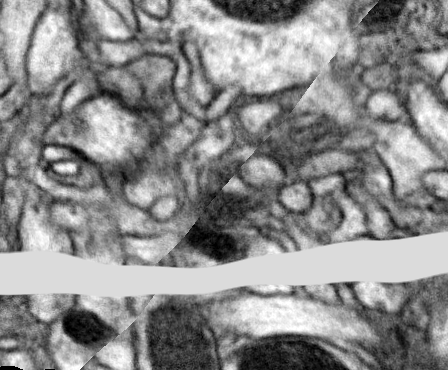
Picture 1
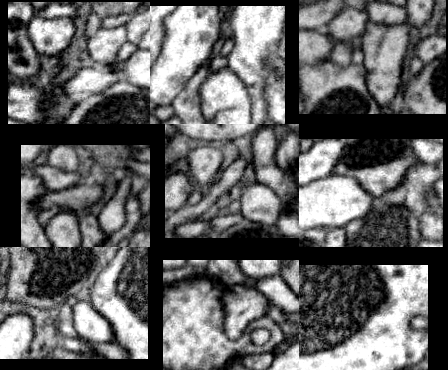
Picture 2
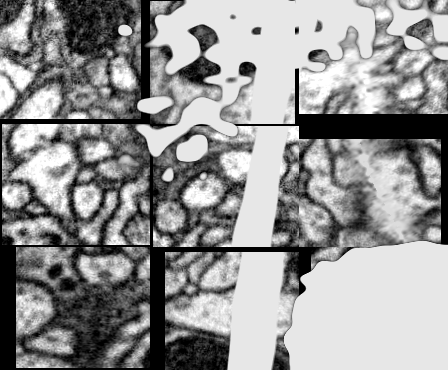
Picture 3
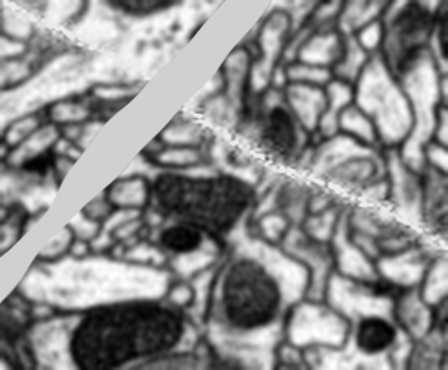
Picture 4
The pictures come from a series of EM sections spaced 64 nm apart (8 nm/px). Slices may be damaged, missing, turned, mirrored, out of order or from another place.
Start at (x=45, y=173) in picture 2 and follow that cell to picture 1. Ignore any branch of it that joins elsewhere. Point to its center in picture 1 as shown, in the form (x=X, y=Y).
(x=355, y=140)

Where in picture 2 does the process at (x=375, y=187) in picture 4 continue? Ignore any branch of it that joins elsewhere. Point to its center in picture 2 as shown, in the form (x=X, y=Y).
(x=259, y=363)

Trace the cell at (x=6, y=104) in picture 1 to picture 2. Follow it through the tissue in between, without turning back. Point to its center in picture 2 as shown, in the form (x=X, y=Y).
(x=274, y=289)

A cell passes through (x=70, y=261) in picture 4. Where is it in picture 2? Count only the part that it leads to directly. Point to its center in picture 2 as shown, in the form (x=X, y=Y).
(x=327, y=203)

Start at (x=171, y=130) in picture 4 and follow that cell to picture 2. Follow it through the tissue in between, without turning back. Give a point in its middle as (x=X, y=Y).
(x=205, y=161)

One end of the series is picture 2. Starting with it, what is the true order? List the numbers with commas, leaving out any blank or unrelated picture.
2, 3, 1, 4

